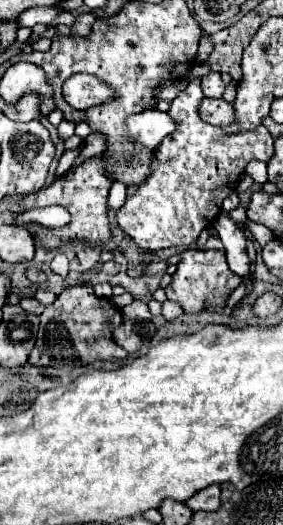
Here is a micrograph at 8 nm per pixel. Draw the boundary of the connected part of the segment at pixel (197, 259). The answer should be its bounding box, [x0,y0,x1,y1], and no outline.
[166,250,240,314]

